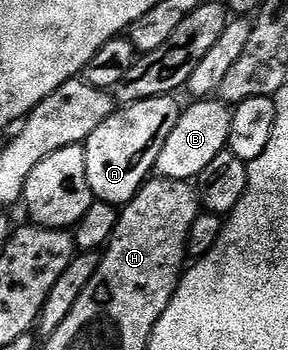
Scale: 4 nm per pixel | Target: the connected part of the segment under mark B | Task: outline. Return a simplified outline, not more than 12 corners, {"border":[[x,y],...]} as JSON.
{"border":[[195,100],[154,173],[191,182],[227,149],[232,107]]}

